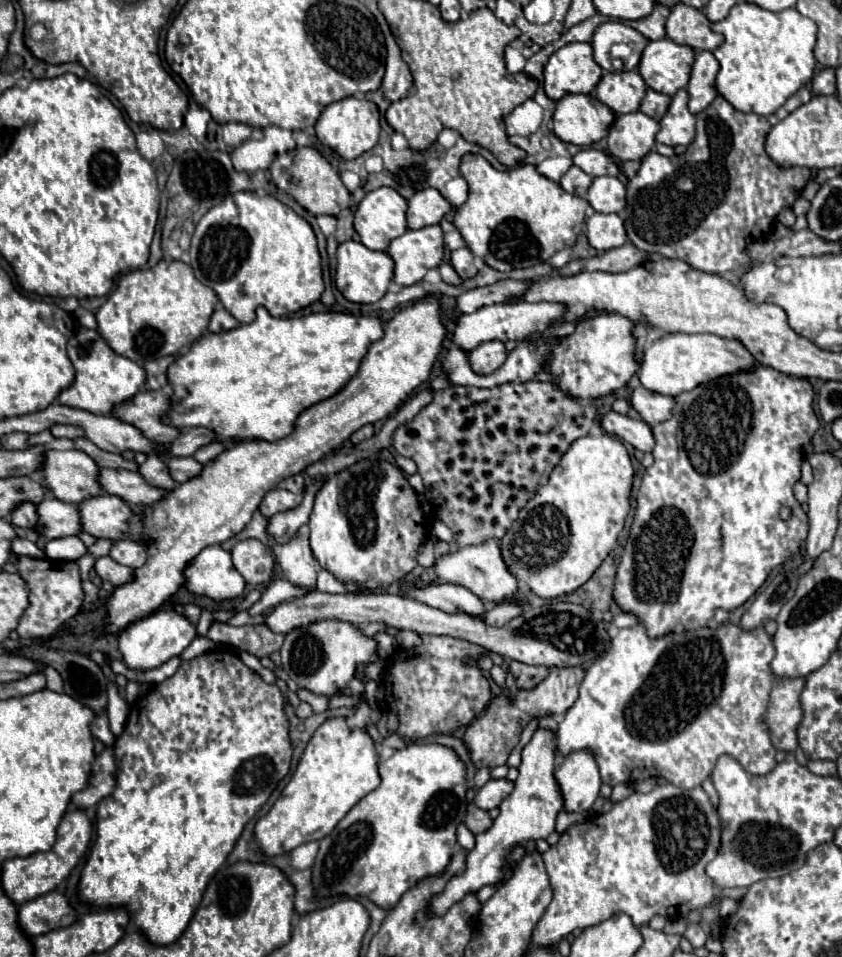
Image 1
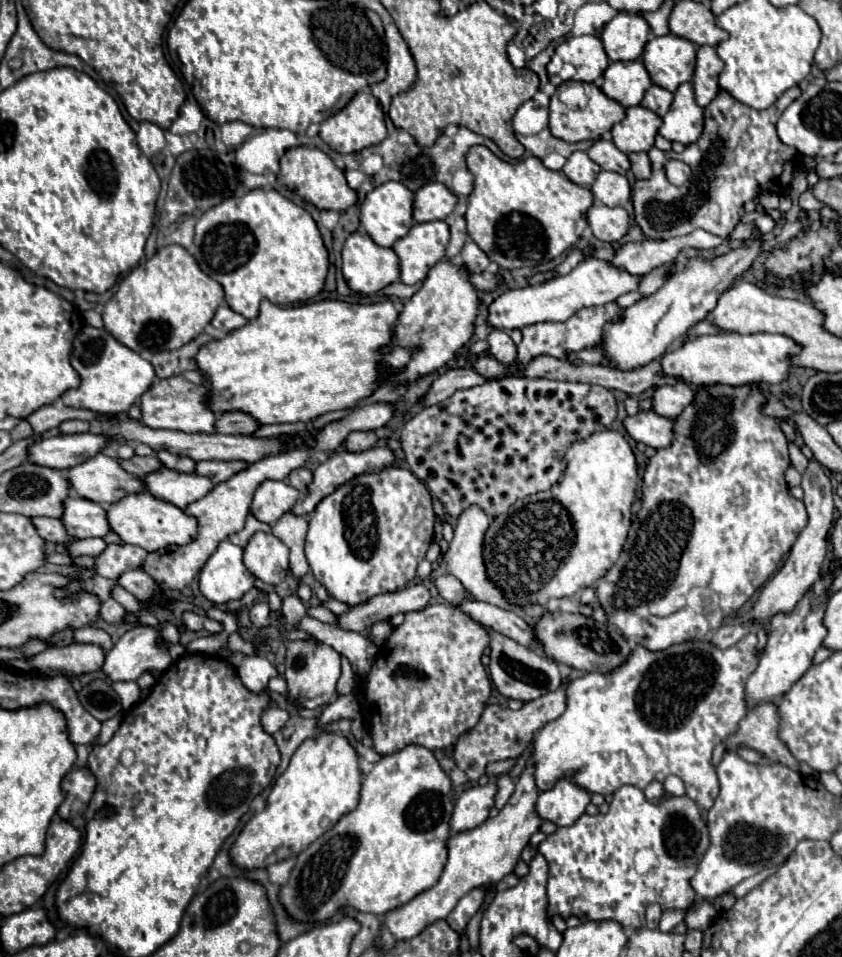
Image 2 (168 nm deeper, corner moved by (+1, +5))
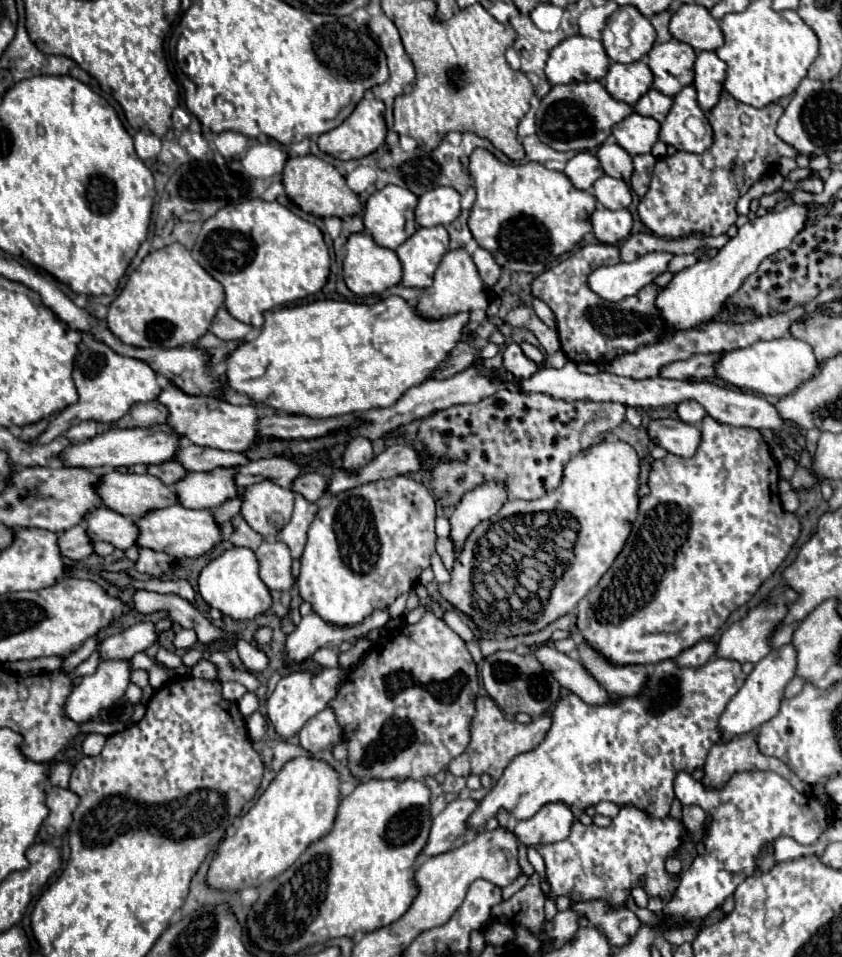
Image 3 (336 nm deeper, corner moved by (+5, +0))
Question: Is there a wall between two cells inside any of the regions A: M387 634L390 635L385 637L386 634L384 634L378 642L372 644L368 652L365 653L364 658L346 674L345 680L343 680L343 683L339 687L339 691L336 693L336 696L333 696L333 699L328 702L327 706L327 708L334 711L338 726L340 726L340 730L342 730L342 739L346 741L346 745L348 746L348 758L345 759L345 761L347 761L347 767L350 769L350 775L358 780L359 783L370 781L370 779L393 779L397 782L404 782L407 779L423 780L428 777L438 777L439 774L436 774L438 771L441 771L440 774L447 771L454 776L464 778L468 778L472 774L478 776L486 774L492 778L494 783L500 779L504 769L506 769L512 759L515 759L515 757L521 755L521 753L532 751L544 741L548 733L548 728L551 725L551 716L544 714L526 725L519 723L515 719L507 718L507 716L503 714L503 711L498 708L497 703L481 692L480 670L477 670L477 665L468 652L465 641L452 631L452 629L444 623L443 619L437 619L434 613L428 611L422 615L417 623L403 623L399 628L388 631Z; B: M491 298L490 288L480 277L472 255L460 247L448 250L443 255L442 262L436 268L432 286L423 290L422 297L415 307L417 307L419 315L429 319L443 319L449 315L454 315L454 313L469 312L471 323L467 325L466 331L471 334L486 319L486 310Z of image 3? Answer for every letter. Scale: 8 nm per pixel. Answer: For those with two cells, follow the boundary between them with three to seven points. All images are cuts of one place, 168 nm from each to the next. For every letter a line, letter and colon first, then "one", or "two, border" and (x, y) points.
A: two, border (481, 692), (474, 701), (474, 713), (468, 728), (467, 745), (446, 766), (446, 770)
B: one

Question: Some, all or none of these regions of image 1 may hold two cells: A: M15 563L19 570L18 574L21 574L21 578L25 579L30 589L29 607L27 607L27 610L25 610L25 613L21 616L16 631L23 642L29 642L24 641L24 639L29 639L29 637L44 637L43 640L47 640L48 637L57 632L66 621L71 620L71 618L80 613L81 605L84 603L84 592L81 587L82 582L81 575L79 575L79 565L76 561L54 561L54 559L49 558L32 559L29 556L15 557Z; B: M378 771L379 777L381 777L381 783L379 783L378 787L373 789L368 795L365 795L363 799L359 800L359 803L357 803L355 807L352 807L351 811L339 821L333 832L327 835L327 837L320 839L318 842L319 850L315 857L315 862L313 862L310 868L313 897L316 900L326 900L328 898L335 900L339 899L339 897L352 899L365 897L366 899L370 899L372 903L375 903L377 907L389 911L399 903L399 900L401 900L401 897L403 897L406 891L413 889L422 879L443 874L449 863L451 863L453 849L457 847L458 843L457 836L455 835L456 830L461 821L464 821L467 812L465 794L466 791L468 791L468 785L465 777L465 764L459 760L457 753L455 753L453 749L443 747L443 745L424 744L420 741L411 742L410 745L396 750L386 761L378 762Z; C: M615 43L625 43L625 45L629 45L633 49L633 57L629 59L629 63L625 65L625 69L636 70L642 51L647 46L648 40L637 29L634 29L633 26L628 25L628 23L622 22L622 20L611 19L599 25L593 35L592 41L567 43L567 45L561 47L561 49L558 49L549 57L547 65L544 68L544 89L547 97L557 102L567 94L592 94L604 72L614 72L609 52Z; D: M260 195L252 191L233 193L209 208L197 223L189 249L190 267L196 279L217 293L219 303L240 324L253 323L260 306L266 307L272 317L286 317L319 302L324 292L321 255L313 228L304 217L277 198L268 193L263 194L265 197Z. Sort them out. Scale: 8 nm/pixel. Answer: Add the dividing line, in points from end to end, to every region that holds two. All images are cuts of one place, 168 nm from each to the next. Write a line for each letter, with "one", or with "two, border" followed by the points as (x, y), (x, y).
A: one
B: one
C: two, border (590, 41), (594, 60), (605, 70)
D: one

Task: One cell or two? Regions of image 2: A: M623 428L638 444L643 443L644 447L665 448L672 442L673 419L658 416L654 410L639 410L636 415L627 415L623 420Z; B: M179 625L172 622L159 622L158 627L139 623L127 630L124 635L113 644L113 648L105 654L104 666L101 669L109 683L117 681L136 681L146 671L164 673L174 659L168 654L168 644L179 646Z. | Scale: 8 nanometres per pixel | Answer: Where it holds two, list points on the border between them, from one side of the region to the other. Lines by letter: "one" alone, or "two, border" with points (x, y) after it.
A: one
B: one

